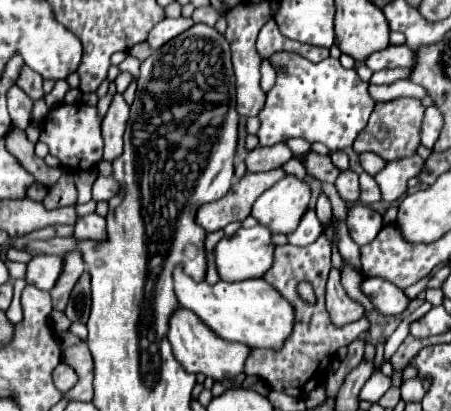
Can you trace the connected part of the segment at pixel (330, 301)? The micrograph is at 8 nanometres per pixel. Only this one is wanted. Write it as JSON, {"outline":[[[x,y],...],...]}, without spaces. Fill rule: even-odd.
{"outline":[[[332,268],[326,284],[326,308],[334,326],[346,326],[348,322],[356,322],[364,316],[364,308],[344,292],[340,272],[336,268]]]}

